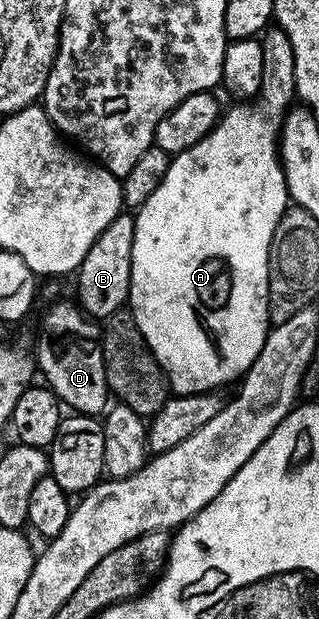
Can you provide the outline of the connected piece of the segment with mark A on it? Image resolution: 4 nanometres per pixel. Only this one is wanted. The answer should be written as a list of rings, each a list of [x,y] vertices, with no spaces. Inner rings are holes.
[[[271,26],[262,33],[263,46],[263,81],[259,87],[259,95],[250,102],[243,102],[240,108],[231,108],[220,115],[215,128],[201,142],[189,146],[189,150],[172,155],[171,165],[157,190],[134,213],[135,233],[133,234],[133,258],[131,259],[131,295],[129,311],[135,317],[137,326],[145,338],[148,348],[155,356],[159,367],[163,369],[170,391],[176,396],[192,396],[198,392],[213,392],[222,389],[222,384],[234,385],[253,366],[257,354],[261,354],[261,346],[265,346],[265,338],[272,327],[269,314],[269,246],[273,238],[273,230],[281,218],[281,214],[289,207],[287,183],[283,173],[283,165],[279,159],[279,138],[283,131],[287,103],[296,99],[295,71],[293,70],[293,46],[289,46],[289,38],[278,26]]]

